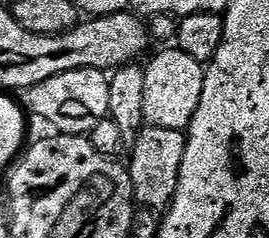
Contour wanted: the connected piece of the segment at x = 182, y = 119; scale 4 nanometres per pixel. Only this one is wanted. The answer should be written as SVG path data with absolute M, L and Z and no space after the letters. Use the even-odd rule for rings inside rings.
M169 46L165 52L158 53L144 68L145 121L151 126L162 126L166 130L184 132L198 110L198 102L202 102L205 71L205 65L194 62L194 58L190 58L190 54L186 54L181 48Z

